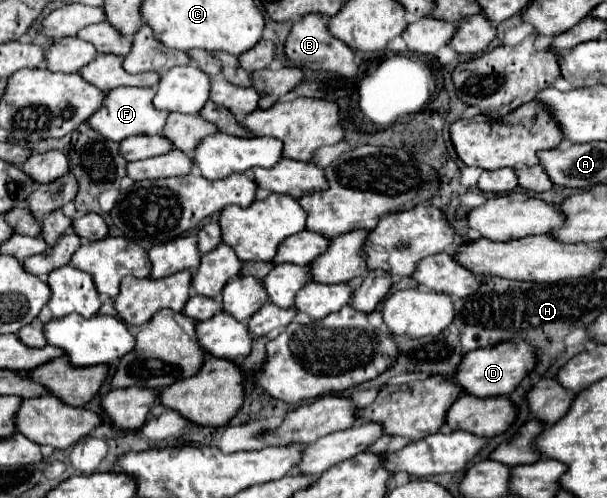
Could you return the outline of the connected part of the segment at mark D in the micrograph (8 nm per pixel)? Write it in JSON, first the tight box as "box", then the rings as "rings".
{"box":[454,339,536,399],"rings":[[[512,339],[506,343],[498,343],[494,347],[474,349],[470,353],[466,353],[454,375],[454,383],[462,385],[464,393],[478,397],[478,399],[508,395],[510,391],[514,391],[520,385],[520,381],[528,375],[528,371],[534,369],[534,365],[536,365],[534,349],[526,341]]]}

